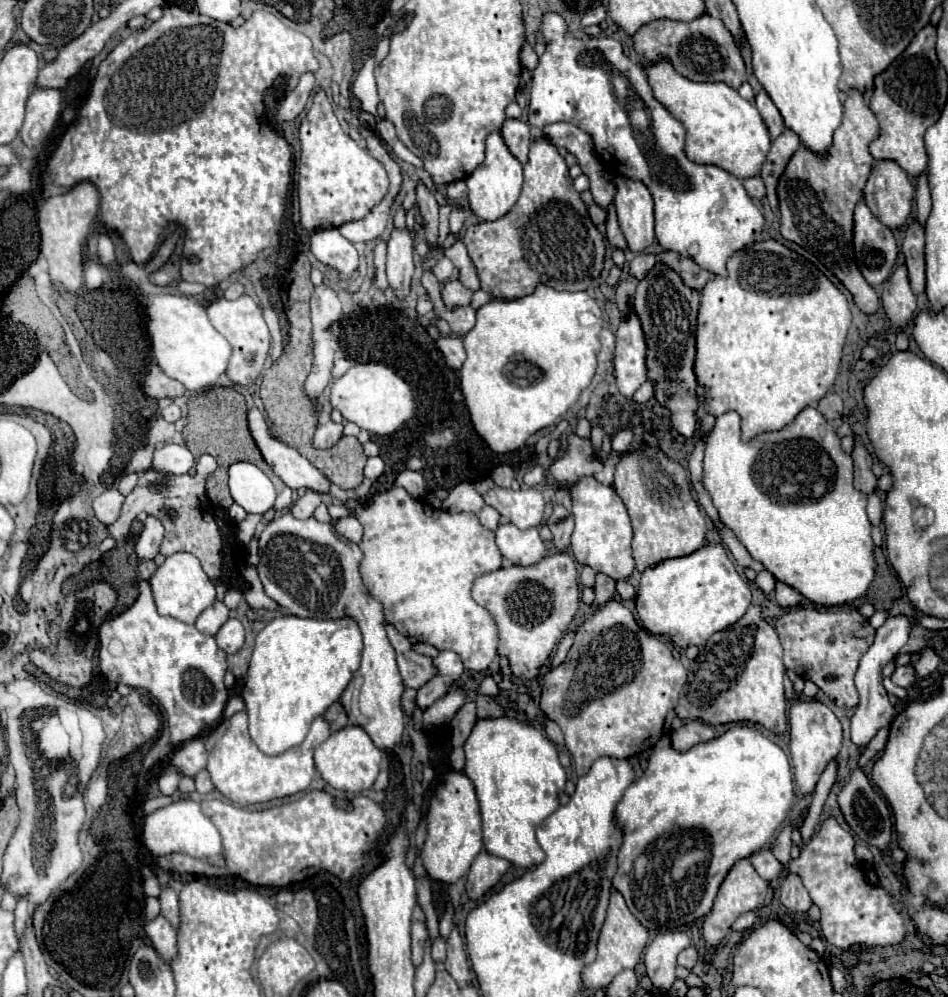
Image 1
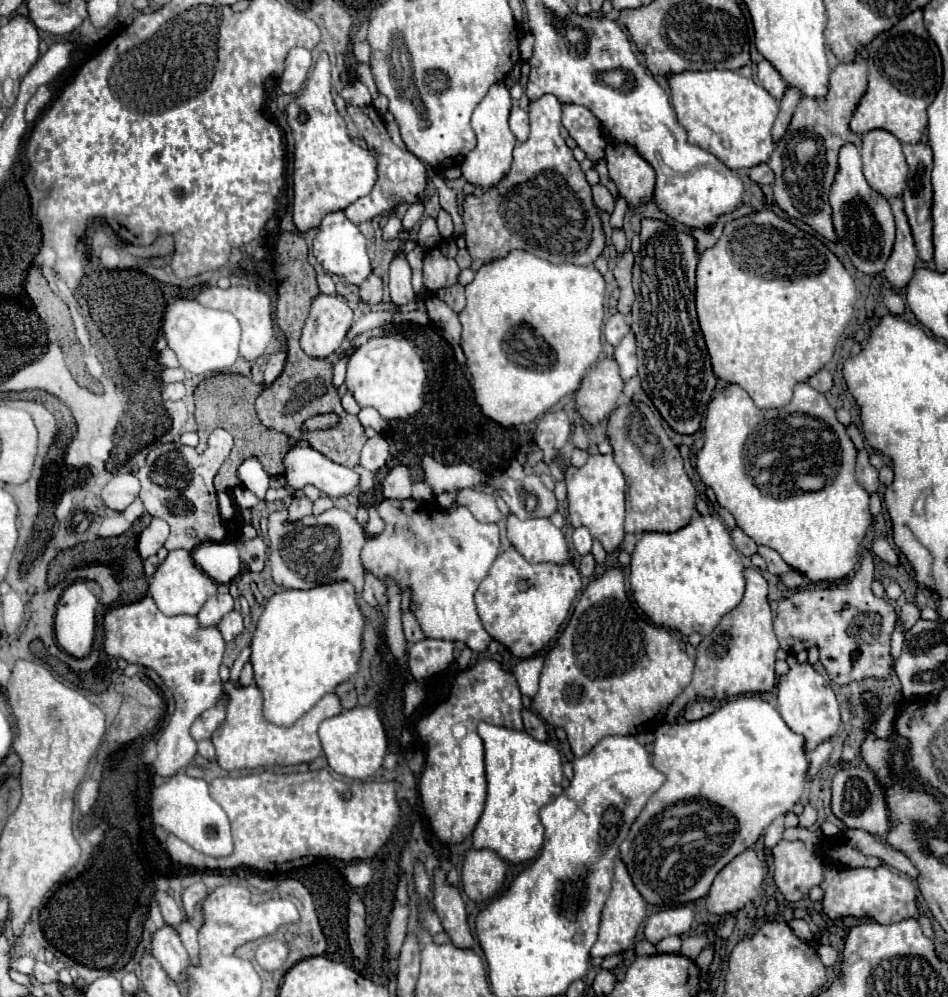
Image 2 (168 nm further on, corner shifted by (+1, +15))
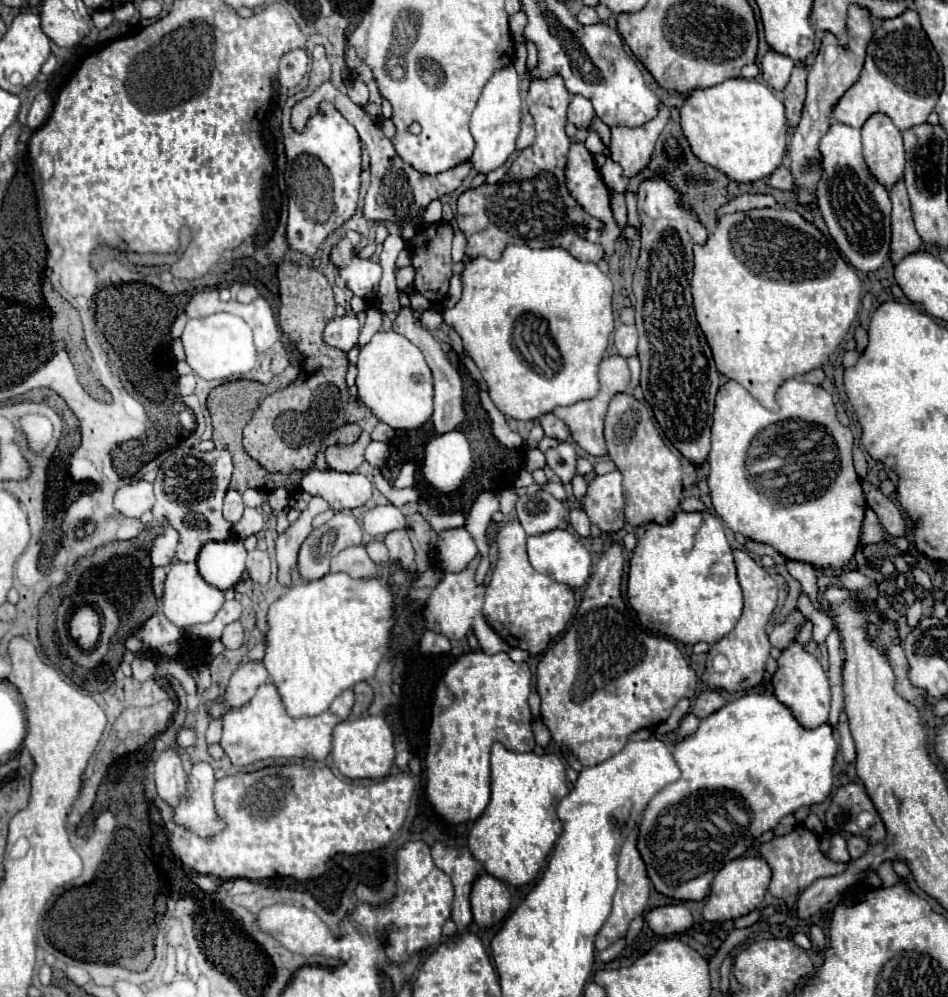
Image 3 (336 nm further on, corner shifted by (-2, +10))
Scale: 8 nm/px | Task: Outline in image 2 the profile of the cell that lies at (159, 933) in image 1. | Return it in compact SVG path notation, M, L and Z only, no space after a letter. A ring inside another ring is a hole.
M164 925L152 933L152 955L160 961L160 965L168 971L168 975L176 981L184 981L184 967L188 963L188 953L172 925Z

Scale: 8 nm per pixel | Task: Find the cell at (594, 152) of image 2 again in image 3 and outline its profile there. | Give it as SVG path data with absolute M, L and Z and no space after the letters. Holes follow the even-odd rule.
M571 96L571 102L569 102L569 110L567 110L567 120L573 122L577 128L581 126L589 126L591 124L591 118L595 116L595 110L591 106L591 102L583 96Z

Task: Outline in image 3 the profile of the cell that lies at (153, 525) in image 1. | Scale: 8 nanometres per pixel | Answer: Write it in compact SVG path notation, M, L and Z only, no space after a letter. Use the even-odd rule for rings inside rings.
M167 526L165 528L165 534L155 538L153 542L153 548L151 548L151 560L153 560L153 566L169 566L173 556L175 556L175 548L177 548L177 540L179 540L179 534Z

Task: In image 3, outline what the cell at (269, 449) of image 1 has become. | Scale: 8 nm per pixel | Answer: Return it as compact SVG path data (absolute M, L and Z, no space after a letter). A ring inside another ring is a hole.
M309 470L305 472L301 486L309 494L325 498L333 510L353 510L365 506L373 494L371 480L357 472L343 474L335 470Z

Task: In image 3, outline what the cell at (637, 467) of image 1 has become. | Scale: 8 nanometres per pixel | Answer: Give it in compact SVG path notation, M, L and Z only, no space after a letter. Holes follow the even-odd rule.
M615 394L611 398L607 416L605 416L605 442L607 454L623 474L625 490L625 518L631 526L659 522L665 524L679 510L683 498L681 486L681 462L679 458L663 444L649 408L635 400L631 394Z

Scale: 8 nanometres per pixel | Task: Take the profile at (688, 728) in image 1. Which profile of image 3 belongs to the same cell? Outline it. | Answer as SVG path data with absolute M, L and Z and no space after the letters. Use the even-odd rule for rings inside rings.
M703 690L697 700L693 702L691 706L691 712L697 716L697 718L707 718L709 714L713 714L715 710L719 710L721 706L725 704L723 696L717 692L717 690Z

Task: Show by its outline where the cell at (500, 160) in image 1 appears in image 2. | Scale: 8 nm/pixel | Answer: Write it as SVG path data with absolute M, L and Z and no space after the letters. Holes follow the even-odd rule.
M500 81L488 91L488 95L482 99L482 103L472 113L472 129L478 137L478 145L466 155L460 169L462 169L464 179L468 183L472 183L474 187L490 189L492 185L498 185L500 177L504 177L504 173L508 173L508 169L512 165L512 151L518 145L516 137L512 135L512 131L508 127L508 113L512 109L512 103L514 101L512 101L508 89L504 87L504 81Z

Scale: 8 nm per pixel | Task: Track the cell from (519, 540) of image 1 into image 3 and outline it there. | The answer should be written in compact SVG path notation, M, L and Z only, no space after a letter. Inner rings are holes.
M551 530L541 536L531 536L527 540L527 552L529 552L529 562L537 572L561 584L567 584L571 590L583 586L591 574L591 554L569 530Z

